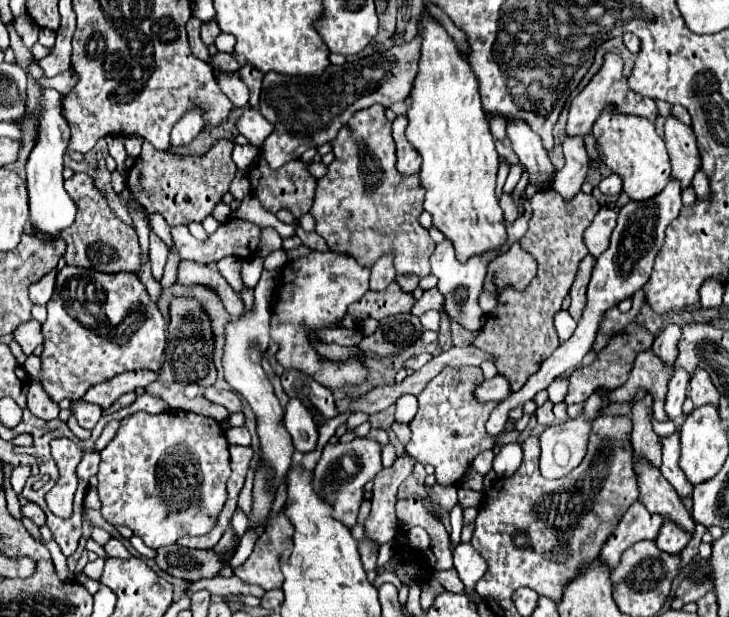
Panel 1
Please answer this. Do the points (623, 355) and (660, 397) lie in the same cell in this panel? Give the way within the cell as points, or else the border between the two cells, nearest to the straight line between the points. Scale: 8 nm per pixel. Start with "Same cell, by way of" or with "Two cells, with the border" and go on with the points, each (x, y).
Two cells, with the border (613, 390), (617, 390), (618, 387), (626, 383), (638, 353), (641, 350), (651, 349)

